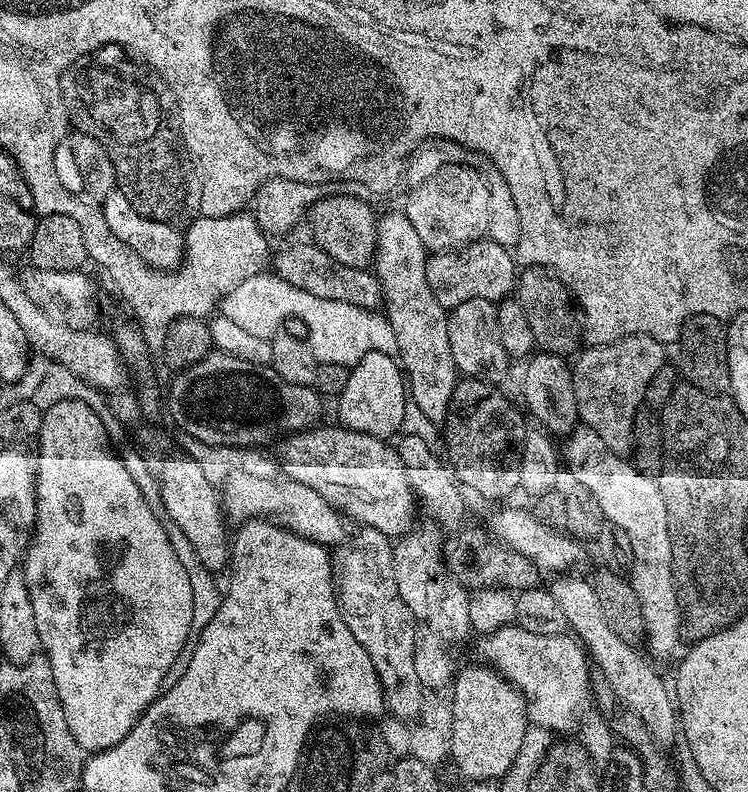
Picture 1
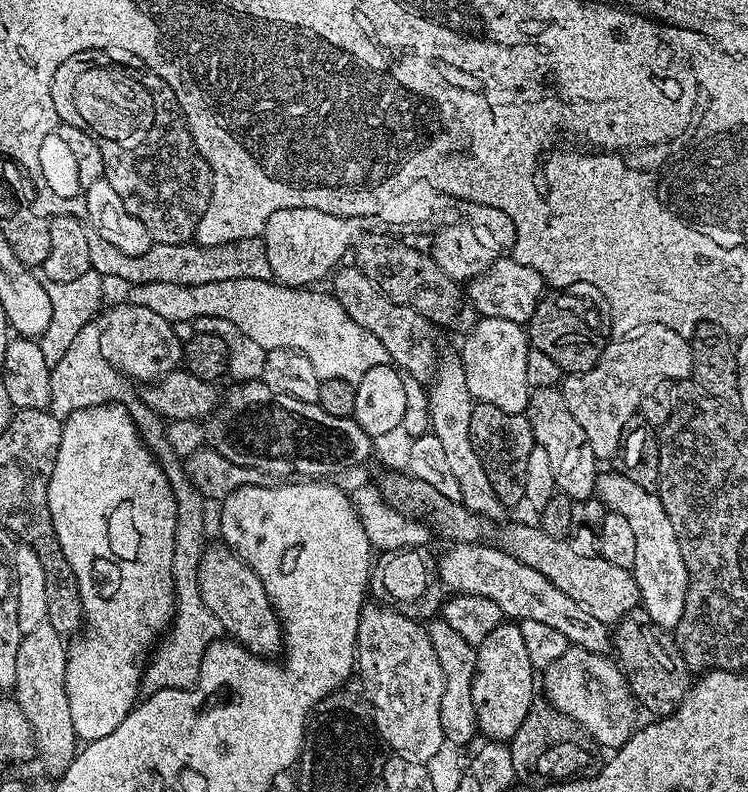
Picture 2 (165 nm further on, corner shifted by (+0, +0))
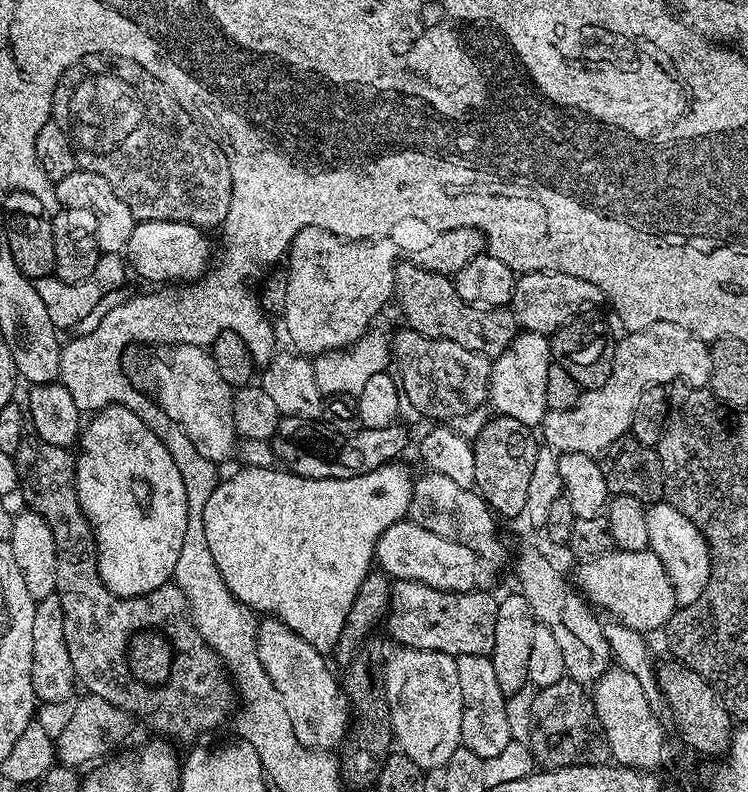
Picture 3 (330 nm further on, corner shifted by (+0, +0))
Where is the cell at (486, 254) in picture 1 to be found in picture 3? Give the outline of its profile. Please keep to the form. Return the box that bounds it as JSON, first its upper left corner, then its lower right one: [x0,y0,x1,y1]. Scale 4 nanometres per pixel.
[510,272,602,334]

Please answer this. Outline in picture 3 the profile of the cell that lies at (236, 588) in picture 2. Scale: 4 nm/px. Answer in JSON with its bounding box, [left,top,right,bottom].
[256,618,350,750]

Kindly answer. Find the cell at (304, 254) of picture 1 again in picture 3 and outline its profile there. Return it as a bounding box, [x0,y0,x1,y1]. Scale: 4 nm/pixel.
[390,326,492,422]

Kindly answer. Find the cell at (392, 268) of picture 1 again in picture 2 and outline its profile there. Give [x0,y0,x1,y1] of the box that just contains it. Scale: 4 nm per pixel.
[428,358,506,522]

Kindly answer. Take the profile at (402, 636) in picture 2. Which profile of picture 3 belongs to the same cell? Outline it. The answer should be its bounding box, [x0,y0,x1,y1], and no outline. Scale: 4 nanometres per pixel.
[384,647,462,770]

